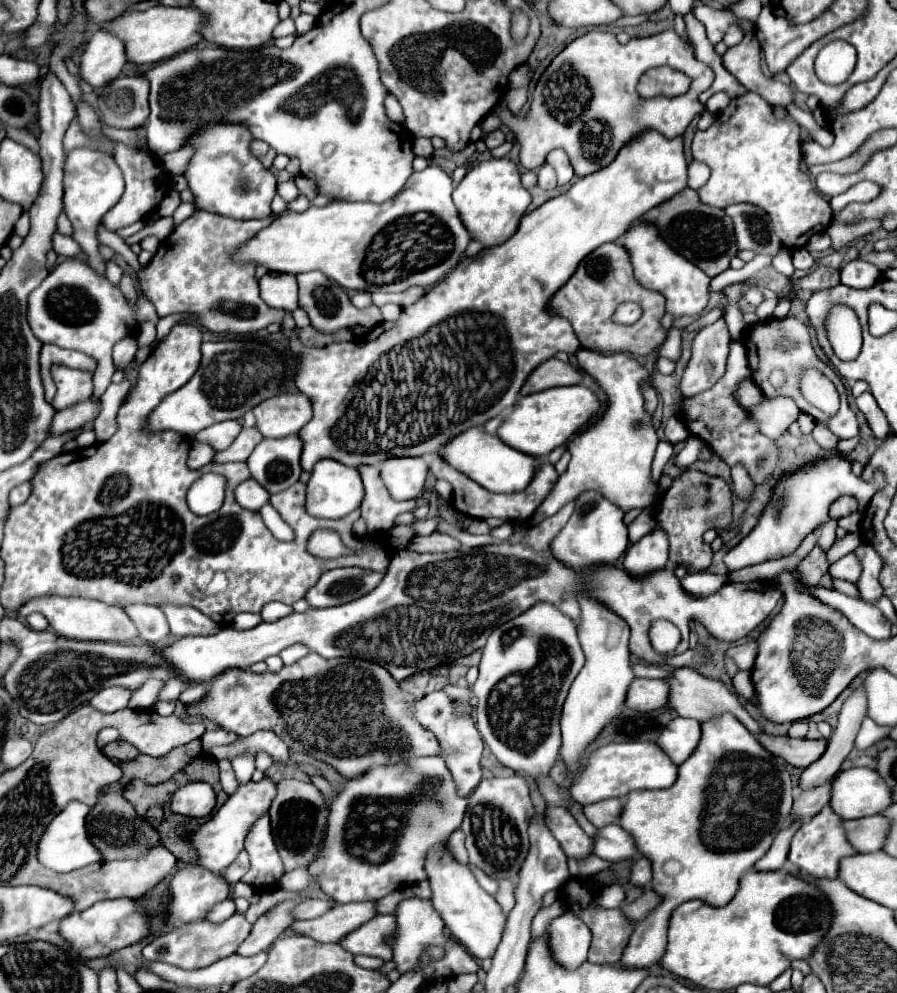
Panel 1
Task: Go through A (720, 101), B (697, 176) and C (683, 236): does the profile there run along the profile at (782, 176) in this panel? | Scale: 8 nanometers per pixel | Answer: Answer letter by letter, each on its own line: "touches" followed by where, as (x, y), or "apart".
A: touches (724, 108)
B: touches (709, 171)
C: touches (708, 203)

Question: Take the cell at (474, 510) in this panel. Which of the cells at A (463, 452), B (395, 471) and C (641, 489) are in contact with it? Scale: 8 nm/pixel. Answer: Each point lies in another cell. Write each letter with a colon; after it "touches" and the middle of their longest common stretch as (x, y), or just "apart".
A: touches (481, 485)
B: touches (428, 467)
C: touches (543, 499)

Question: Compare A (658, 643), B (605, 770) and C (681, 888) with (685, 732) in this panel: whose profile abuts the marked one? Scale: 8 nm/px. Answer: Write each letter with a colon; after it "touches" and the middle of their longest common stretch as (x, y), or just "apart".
A: apart
B: touches (665, 753)
C: touches (695, 747)

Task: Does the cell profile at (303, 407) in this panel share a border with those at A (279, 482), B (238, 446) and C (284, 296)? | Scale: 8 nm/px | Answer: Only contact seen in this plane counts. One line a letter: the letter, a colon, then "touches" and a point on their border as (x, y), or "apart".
A: touches (280, 437)
B: touches (259, 431)
C: apart

